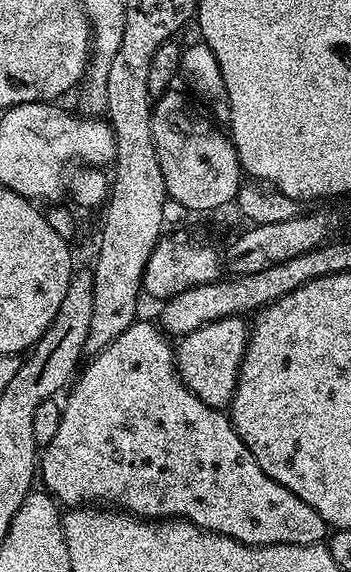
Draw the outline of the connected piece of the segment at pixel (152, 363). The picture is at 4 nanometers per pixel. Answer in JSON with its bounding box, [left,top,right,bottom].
[38,319,329,545]

